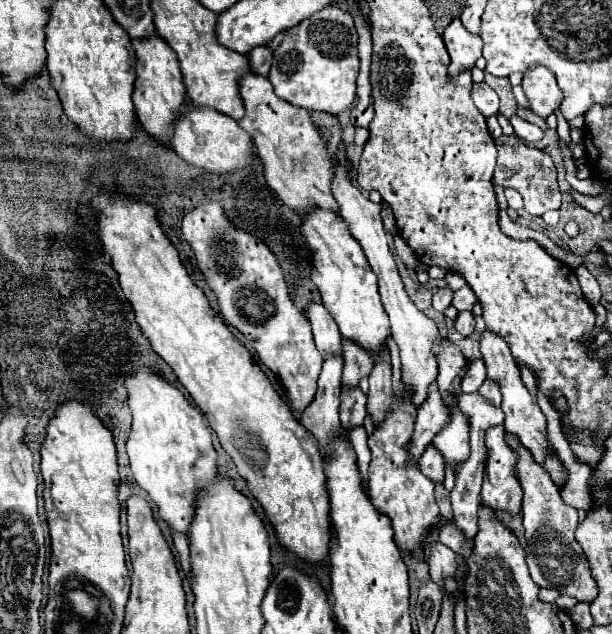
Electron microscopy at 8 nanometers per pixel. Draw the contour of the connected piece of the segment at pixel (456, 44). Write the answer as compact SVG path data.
M453 20L445 32L443 32L443 42L447 46L447 52L451 56L451 66L449 66L449 76L459 74L461 70L471 70L475 66L475 60L481 56L483 40L481 36L473 36L461 20Z

